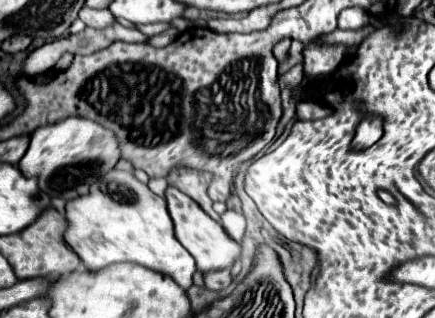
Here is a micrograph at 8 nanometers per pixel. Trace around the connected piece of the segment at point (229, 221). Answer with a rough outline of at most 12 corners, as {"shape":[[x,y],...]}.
{"shape":[[228,210],[222,214],[222,228],[240,242],[246,220],[242,214]]}

